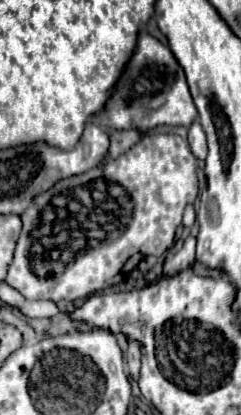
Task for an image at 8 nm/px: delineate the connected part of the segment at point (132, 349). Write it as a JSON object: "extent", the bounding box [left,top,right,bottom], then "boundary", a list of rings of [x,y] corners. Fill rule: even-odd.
{"extent":[126,340,142,378],"boundary":[[[130,340],[130,342],[128,342],[128,350],[126,350],[126,366],[128,366],[128,372],[132,374],[132,378],[138,378],[140,358],[142,358],[140,344],[138,344],[136,340]]]}

